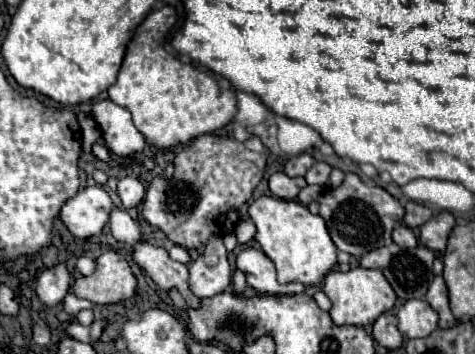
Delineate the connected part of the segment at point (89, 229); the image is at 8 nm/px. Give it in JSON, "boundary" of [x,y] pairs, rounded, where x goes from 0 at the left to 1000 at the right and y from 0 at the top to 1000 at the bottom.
{"boundary":[[[200,520],[171,531],[162,554],[133,582],[124,619],[156,669],[185,675],[217,655],[234,593],[238,571],[225,537]]]}

